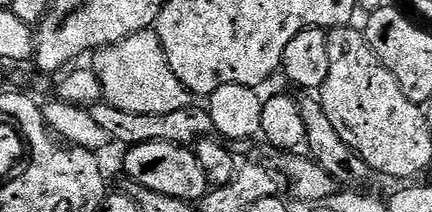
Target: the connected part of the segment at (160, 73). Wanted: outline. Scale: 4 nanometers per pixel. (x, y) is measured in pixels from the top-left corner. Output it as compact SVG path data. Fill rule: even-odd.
M155 31L139 32L109 48L95 53L94 67L104 87L107 103L131 112L169 112L182 110L194 97L186 85L170 70L162 42Z

